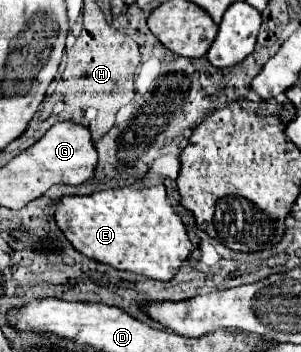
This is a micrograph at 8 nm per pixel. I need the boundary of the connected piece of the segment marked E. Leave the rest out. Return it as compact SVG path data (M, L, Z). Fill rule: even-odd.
M125 186L91 196L67 196L59 202L55 220L65 238L83 256L159 282L169 282L193 252L185 226L167 200L165 186L141 190Z

